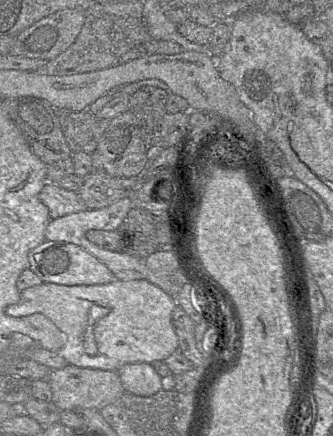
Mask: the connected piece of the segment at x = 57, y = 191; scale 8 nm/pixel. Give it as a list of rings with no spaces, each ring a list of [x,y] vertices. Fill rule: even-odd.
[[[53,183],[45,184],[39,193],[39,198],[47,206],[50,219],[88,209],[77,192],[66,190]]]

